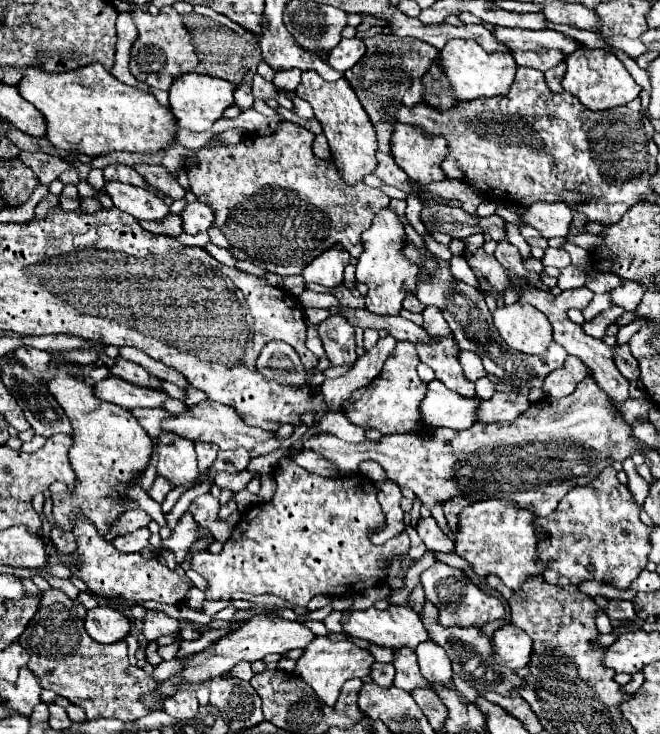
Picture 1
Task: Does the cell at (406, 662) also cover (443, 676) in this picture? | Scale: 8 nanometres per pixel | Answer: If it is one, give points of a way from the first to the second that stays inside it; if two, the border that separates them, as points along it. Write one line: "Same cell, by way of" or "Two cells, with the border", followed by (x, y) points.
Two cells, with the border (415, 651), (418, 659), (418, 666), (420, 667), (420, 672), (422, 673), (422, 676), (426, 678), (427, 683), (435, 685)

